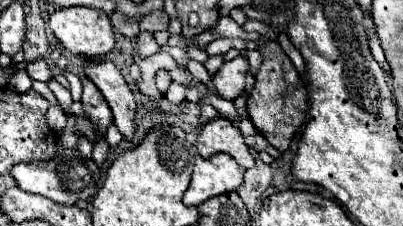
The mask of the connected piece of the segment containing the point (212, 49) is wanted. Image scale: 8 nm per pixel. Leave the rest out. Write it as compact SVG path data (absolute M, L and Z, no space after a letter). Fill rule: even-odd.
M221 38L209 43L206 50L209 55L224 55L233 47L239 51L244 51L247 45L244 40L239 38Z

